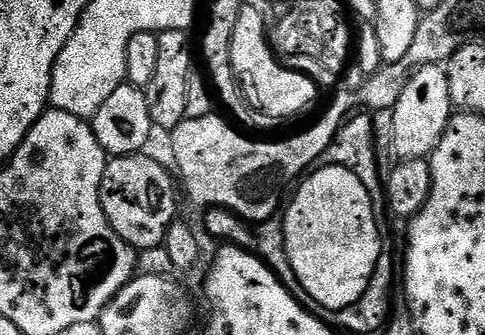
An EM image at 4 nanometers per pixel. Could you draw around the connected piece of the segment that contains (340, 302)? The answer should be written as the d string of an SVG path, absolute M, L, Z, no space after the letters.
M327 163L322 167L324 169L316 168L302 182L304 185L296 191L295 198L287 209L287 217L282 218L283 238L291 270L295 273L295 278L299 280L300 290L304 294L307 292L321 308L342 311L350 305L357 304L361 295L365 295L371 277L375 274L377 263L380 257L384 256L385 249L379 242L380 222L373 211L369 191L365 191L361 179L357 179L353 171L349 171L344 165L338 163Z

